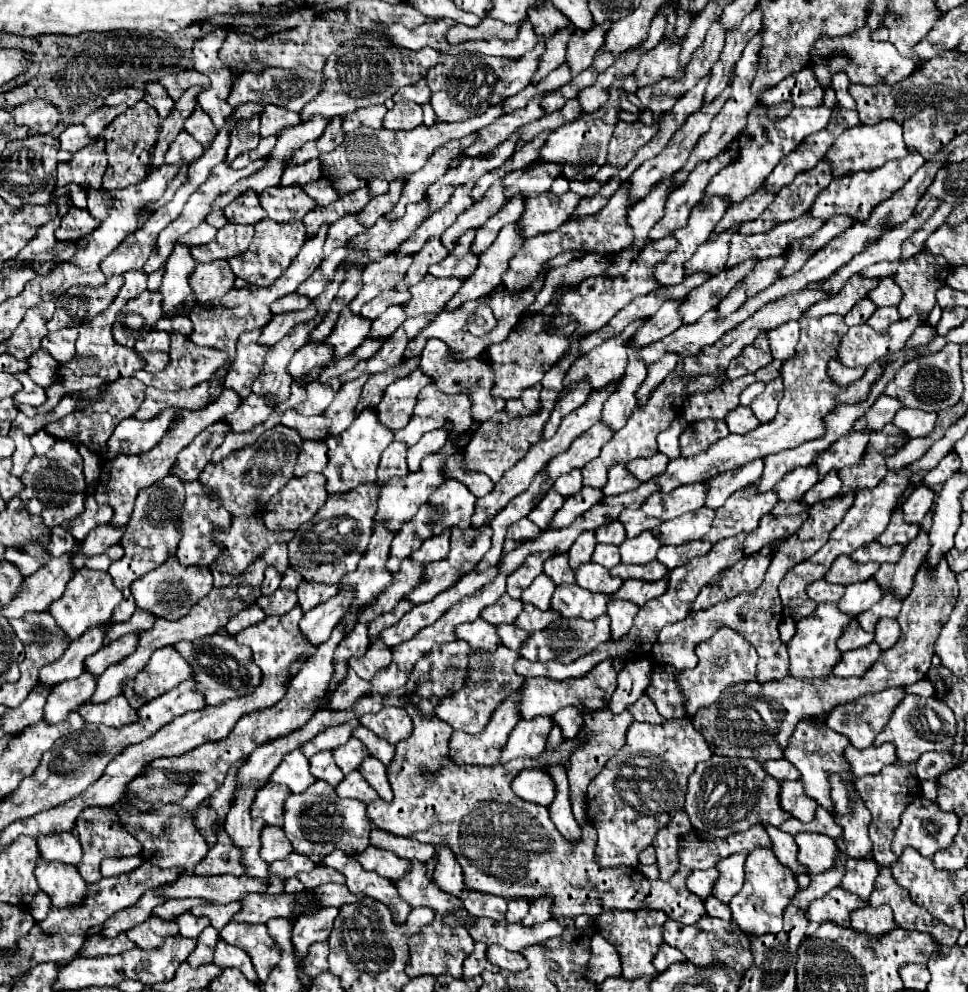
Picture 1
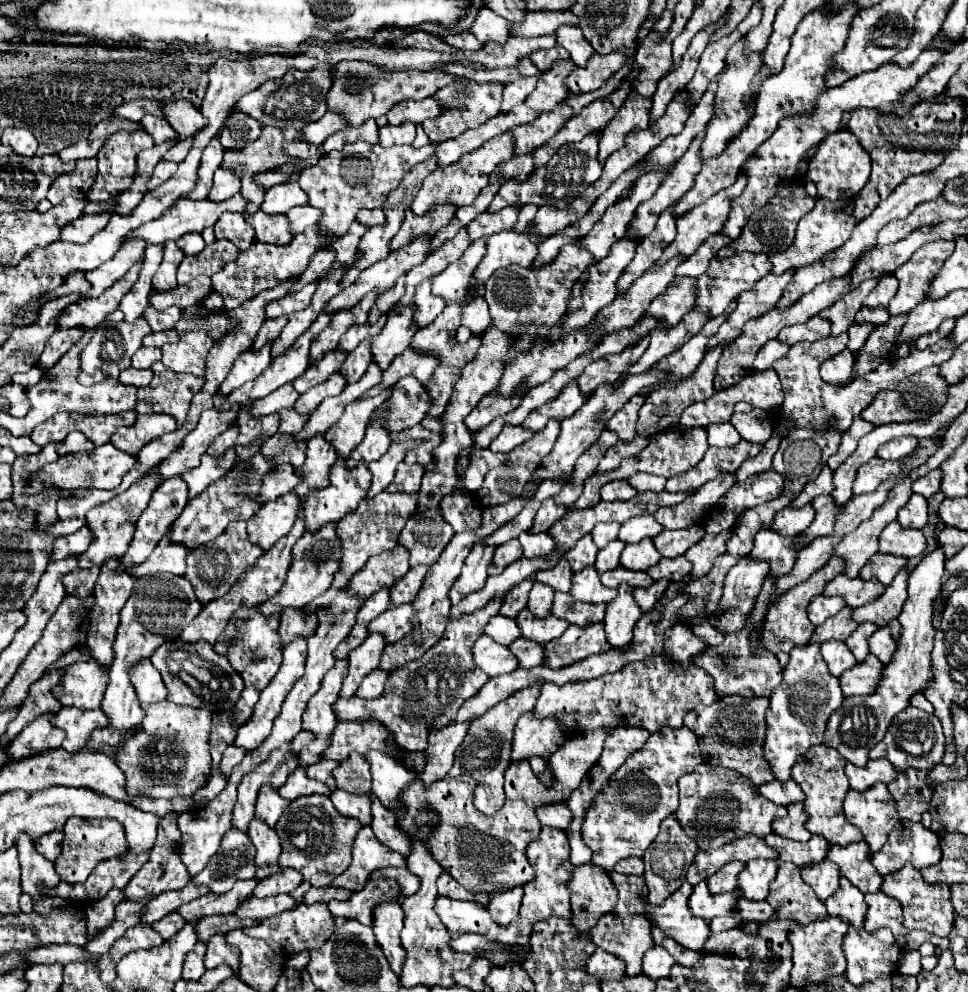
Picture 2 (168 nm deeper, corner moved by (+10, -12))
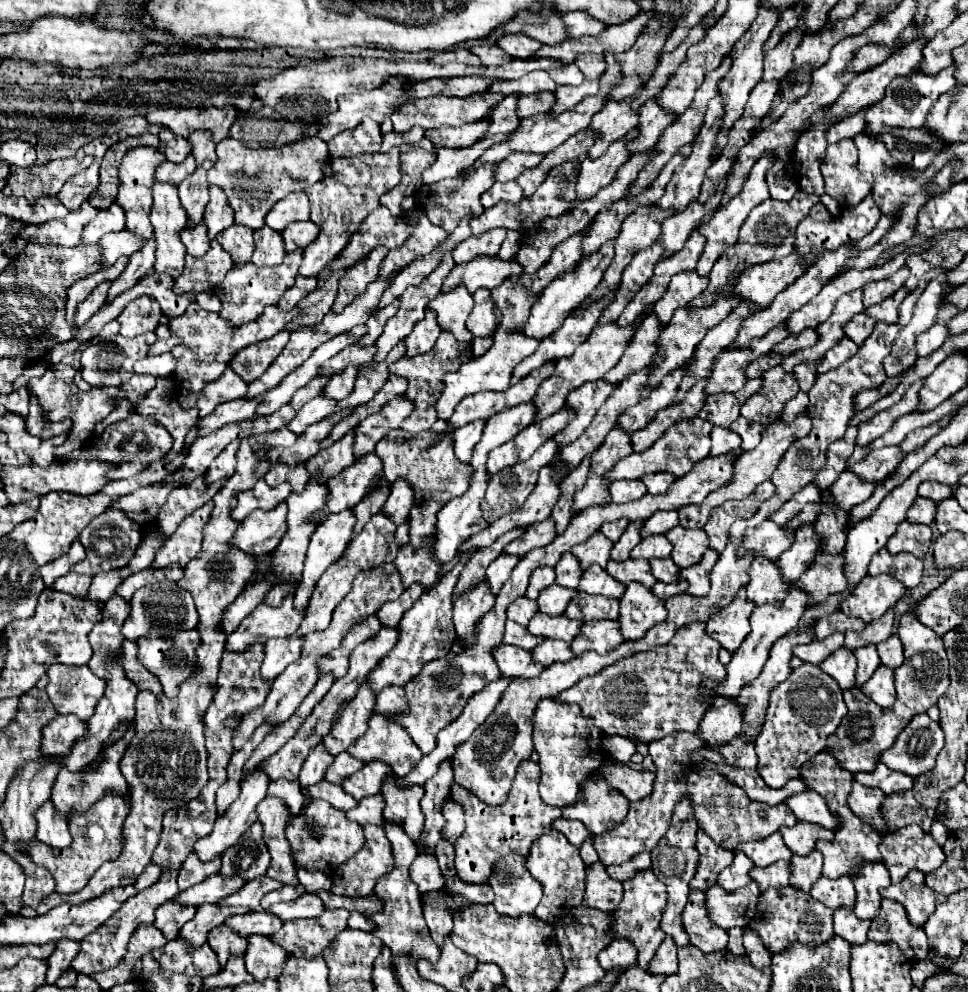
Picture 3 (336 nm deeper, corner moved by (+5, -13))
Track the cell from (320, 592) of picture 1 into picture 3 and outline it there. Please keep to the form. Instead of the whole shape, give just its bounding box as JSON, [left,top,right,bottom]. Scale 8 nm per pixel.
[260,638,302,684]

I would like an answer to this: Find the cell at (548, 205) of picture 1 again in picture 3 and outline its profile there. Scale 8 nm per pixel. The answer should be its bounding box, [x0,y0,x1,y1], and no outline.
[440,256,520,294]

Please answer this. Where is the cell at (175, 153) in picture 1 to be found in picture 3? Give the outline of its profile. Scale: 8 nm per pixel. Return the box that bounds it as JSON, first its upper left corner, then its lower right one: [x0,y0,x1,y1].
[150,184,186,278]

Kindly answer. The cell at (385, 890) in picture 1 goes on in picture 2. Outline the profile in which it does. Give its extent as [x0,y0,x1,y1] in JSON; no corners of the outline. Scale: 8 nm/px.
[373,901,405,975]

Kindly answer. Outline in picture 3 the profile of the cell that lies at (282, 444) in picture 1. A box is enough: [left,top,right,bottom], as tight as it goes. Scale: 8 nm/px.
[150,502,212,568]

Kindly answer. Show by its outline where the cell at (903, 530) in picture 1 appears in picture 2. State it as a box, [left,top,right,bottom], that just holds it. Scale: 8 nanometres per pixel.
[879,521,925,557]

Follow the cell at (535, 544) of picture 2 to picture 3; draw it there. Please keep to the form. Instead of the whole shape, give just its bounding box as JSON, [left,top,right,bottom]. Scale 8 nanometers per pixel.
[526,568,554,600]

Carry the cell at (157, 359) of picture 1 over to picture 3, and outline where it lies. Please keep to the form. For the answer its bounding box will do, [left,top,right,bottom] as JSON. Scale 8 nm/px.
[120,374,156,408]

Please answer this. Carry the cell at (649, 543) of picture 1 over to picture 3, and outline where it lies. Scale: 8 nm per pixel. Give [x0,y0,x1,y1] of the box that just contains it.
[630,536,672,560]

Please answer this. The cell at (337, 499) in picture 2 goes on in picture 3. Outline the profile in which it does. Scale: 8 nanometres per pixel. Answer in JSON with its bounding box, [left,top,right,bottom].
[294,510,356,612]

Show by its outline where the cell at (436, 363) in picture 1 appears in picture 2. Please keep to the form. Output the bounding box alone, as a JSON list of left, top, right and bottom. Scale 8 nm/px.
[387,377,433,431]

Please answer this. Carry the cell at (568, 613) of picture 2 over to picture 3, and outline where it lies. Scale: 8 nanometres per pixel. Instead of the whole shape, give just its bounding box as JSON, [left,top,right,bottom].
[566,592,618,620]

